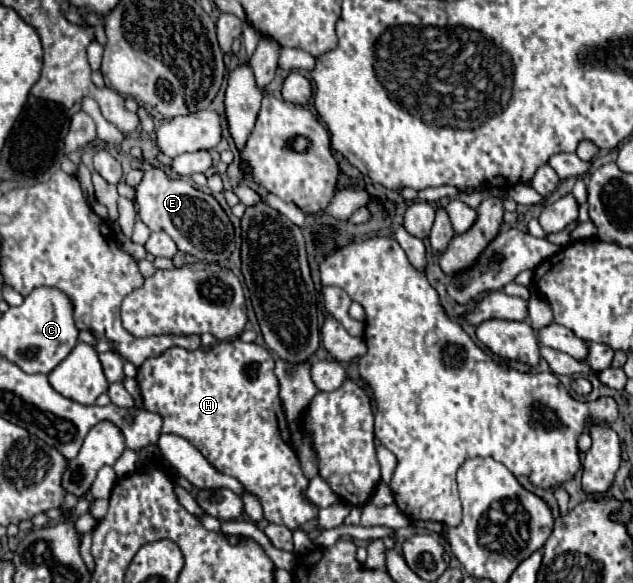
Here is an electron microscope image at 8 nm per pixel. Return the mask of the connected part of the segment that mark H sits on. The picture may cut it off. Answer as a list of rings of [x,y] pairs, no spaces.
[[[242,339],[218,341],[212,345],[212,349],[196,351],[170,347],[166,353],[146,359],[138,367],[136,381],[144,397],[144,409],[162,415],[162,433],[174,433],[188,439],[220,473],[236,477],[250,493],[258,495],[264,507],[264,517],[270,523],[296,529],[316,517],[318,507],[306,503],[302,497],[308,479],[302,475],[298,457],[290,447],[290,435],[278,399],[274,359],[268,349],[256,343],[244,343]]]

